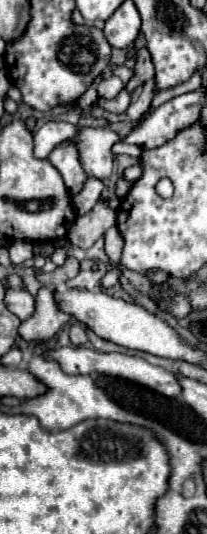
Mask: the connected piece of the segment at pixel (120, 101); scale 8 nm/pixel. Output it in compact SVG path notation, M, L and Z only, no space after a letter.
M118 96L114 100L98 100L98 106L112 112L112 114L124 114L130 106L130 96Z

